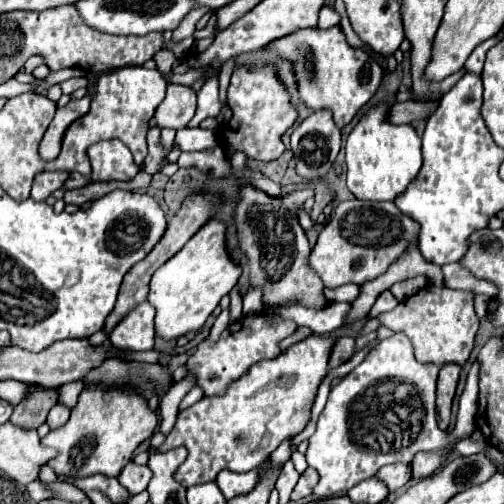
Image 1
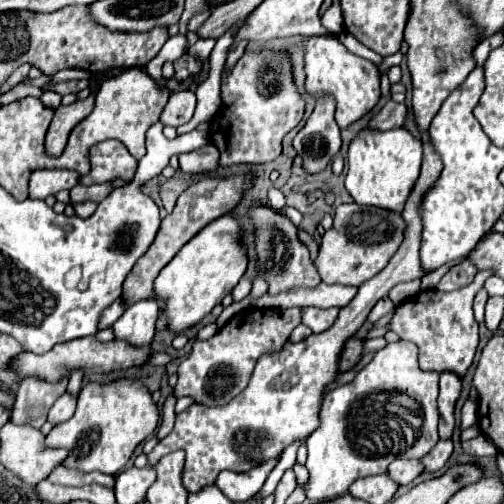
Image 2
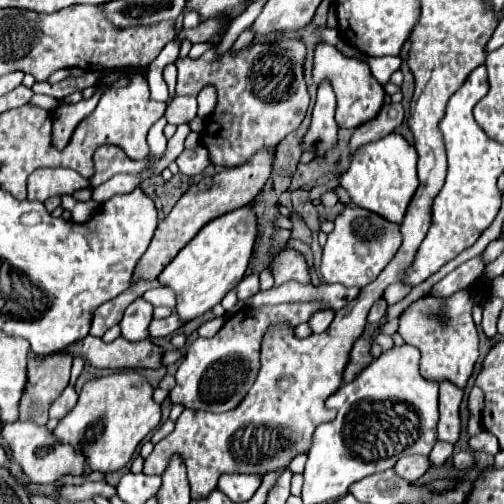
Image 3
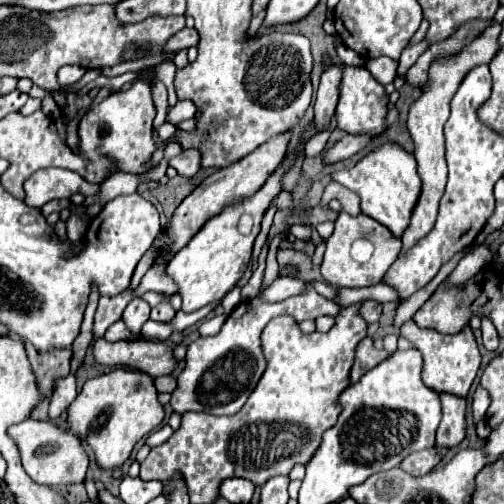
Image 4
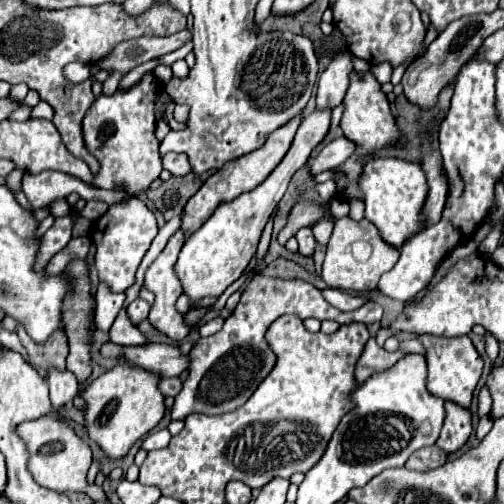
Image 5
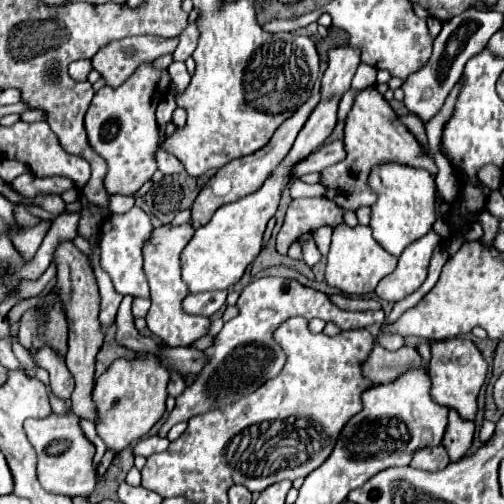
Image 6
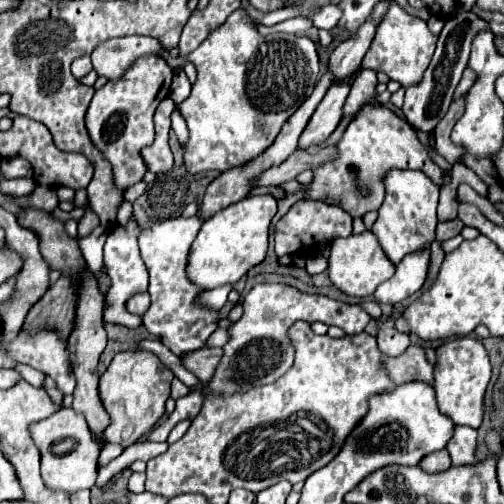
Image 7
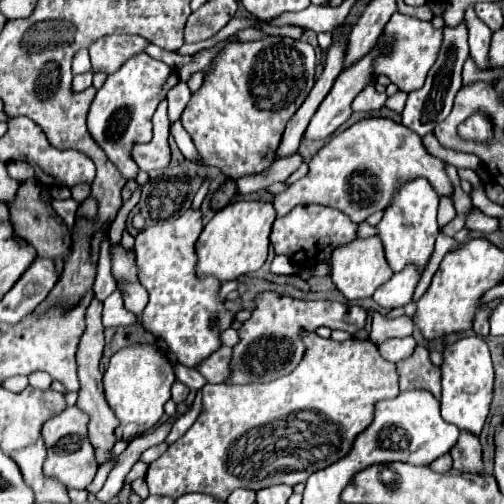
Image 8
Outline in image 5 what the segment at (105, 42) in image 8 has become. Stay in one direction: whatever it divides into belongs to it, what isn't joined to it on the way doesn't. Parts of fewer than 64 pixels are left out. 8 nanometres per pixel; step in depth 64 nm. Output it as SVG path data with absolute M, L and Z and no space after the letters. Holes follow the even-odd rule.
M182 30L176 32L172 36L166 38L152 38L152 36L144 36L144 38L134 38L134 40L126 40L124 44L118 44L112 52L112 56L108 56L108 60L98 62L100 68L110 68L114 70L112 78L108 78L104 82L102 94L114 94L118 90L118 82L120 78L132 70L134 66L148 62L156 56L168 54L178 50L180 46L192 42L192 32L190 30Z

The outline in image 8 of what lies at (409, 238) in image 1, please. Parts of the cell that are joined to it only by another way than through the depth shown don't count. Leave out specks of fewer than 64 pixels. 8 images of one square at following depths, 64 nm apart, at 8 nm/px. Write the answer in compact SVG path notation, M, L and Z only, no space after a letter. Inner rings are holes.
M378 236L356 238L350 244L336 248L336 252L332 252L330 262L332 262L332 282L348 300L360 300L360 298L372 296L376 292L376 288L380 284L384 284L386 280L390 280L394 274L386 262L384 248L382 248Z

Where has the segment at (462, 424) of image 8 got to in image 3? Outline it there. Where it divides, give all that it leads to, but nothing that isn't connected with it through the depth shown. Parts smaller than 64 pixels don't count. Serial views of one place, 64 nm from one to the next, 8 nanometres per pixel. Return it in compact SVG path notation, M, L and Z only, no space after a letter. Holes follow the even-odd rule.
M464 288L454 292L448 298L422 296L412 302L402 314L398 324L398 334L404 342L416 346L422 352L420 374L428 380L452 380L460 388L466 386L466 380L472 374L472 368L478 360L478 330L472 320L474 288Z

